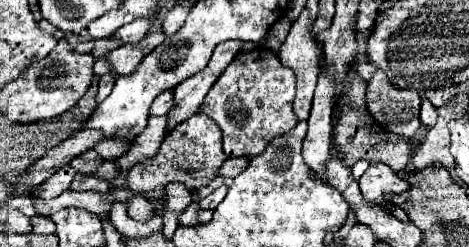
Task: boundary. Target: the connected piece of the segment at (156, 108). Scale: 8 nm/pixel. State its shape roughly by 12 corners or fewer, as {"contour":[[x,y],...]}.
{"contour":[[174,90],[164,92],[152,102],[152,116],[168,114]]}

